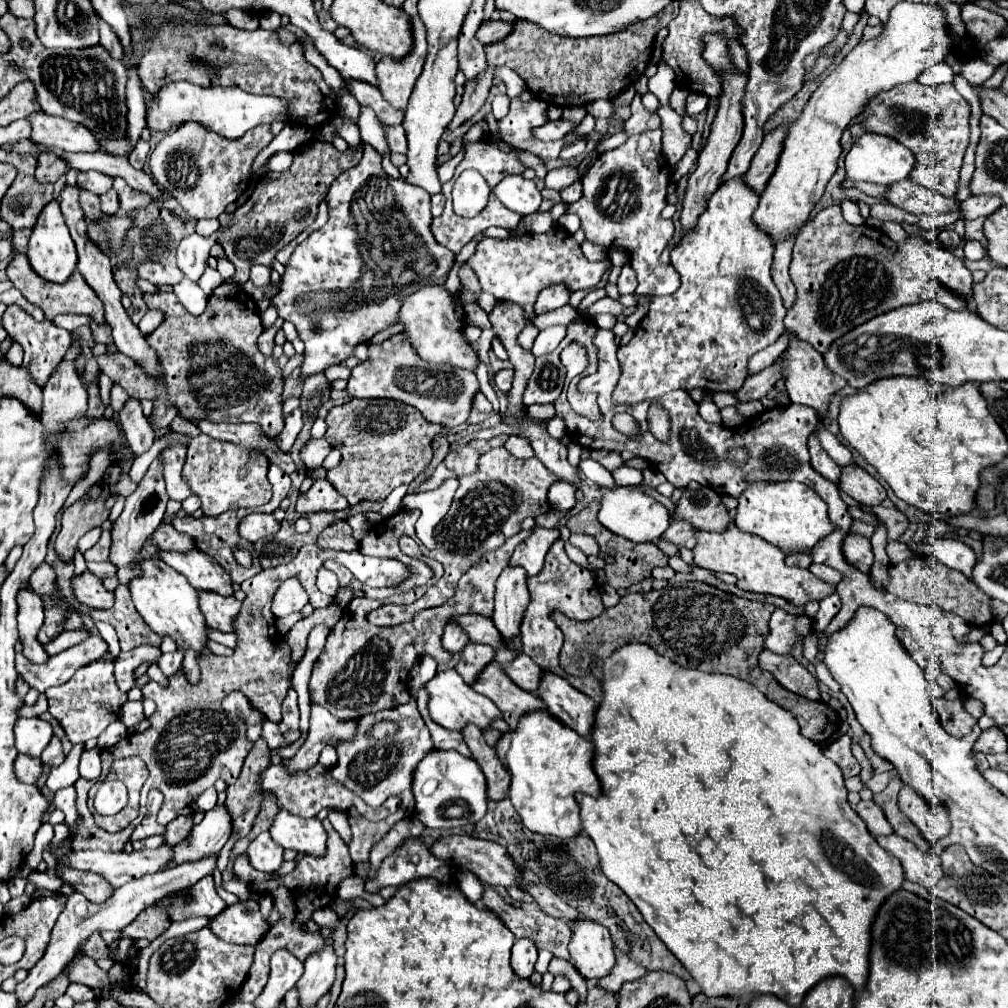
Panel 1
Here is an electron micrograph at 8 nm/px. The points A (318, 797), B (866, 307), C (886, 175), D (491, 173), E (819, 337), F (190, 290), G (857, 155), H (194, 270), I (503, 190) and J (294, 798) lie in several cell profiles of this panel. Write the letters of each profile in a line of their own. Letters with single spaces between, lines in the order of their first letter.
A J
B E
C G
D
F
H
I

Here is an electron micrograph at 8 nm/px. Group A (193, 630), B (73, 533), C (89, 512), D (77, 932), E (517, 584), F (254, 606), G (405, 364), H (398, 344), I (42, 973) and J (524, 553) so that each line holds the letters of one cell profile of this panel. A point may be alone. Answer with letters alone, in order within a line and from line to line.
A
B C
D I
E
F
G H
J

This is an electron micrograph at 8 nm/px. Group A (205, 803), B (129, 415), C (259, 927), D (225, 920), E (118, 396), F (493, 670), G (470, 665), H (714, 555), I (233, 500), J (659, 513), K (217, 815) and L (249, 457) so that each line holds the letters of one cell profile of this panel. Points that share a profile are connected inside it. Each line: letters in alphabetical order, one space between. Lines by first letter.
A
B
C D
E
F
G
H
I L
J
K

